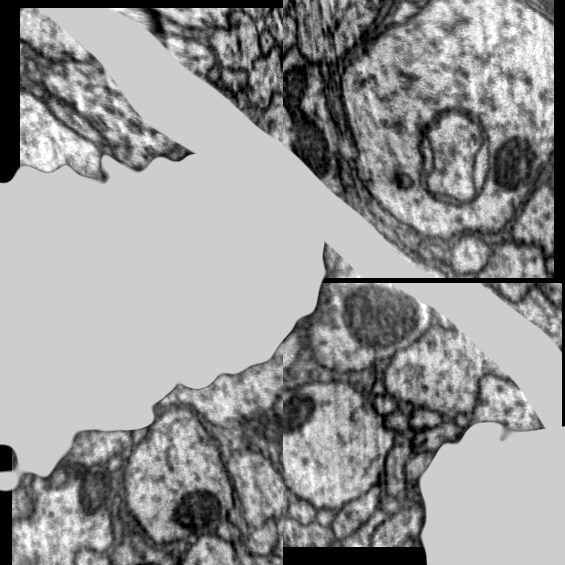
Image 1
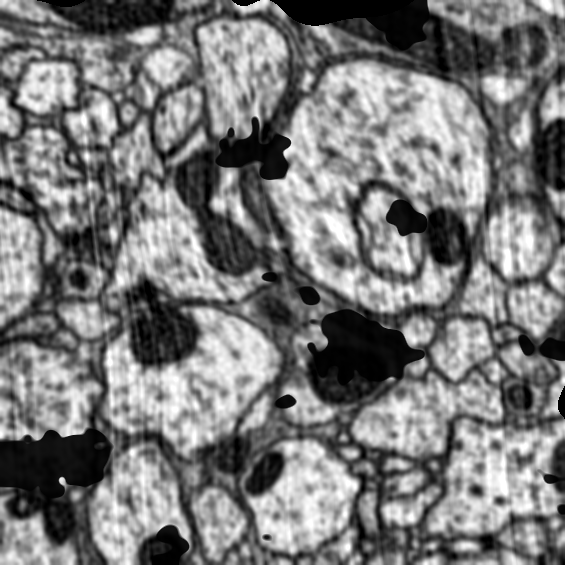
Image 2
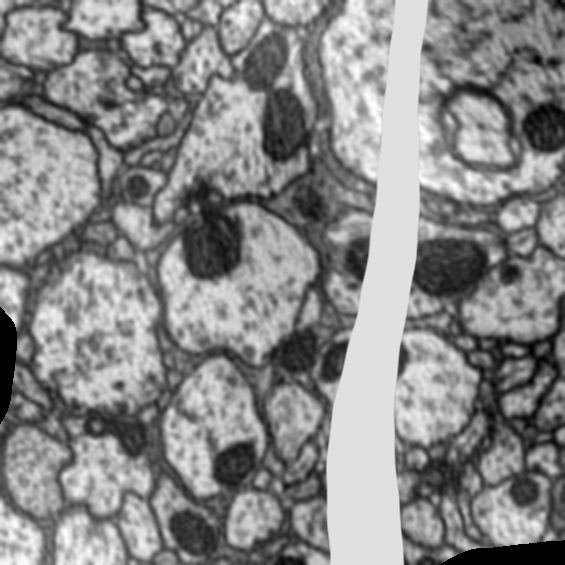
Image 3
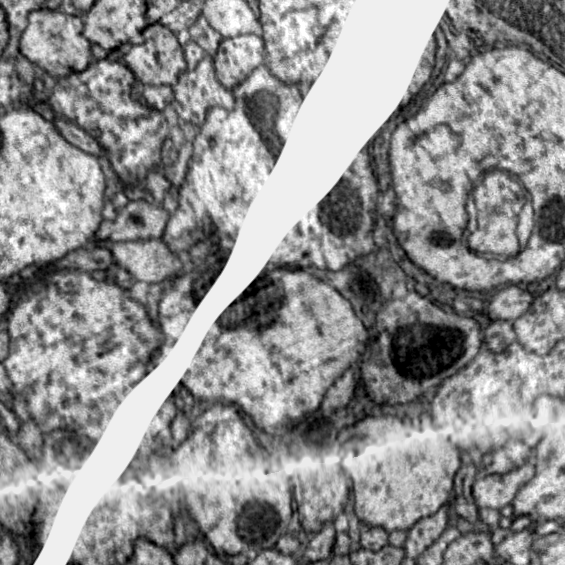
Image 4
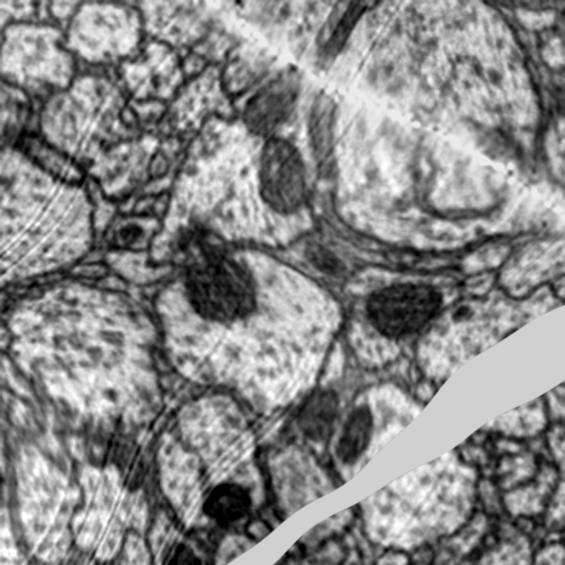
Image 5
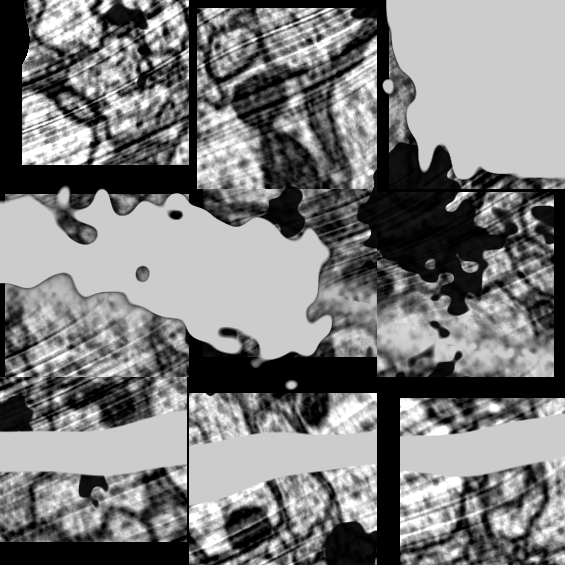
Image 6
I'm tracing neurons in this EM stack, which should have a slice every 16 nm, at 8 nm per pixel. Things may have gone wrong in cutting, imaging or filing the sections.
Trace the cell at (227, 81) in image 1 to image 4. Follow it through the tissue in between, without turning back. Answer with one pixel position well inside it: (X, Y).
(160, 97)

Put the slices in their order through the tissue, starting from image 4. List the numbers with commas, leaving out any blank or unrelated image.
4, 1, 2, 6, 5, 3

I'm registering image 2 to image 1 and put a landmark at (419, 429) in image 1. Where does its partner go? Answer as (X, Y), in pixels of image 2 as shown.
(389, 475)

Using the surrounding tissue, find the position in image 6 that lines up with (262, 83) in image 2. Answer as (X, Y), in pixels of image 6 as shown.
(331, 27)

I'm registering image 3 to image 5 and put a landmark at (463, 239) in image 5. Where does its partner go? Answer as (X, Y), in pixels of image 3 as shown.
(495, 194)

